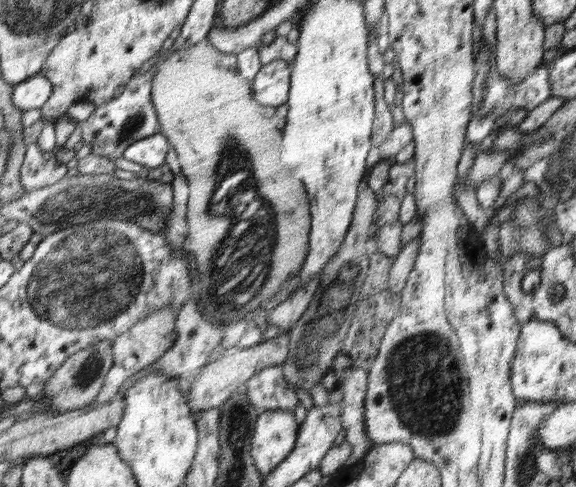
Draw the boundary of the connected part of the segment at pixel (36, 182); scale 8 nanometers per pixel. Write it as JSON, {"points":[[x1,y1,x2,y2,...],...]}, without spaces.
{"points":[[40,119,23,128,22,135,27,151,19,171,19,179,26,192,55,184,68,172,66,164,56,160,56,151,42,151,36,144,43,125,44,120]]}

